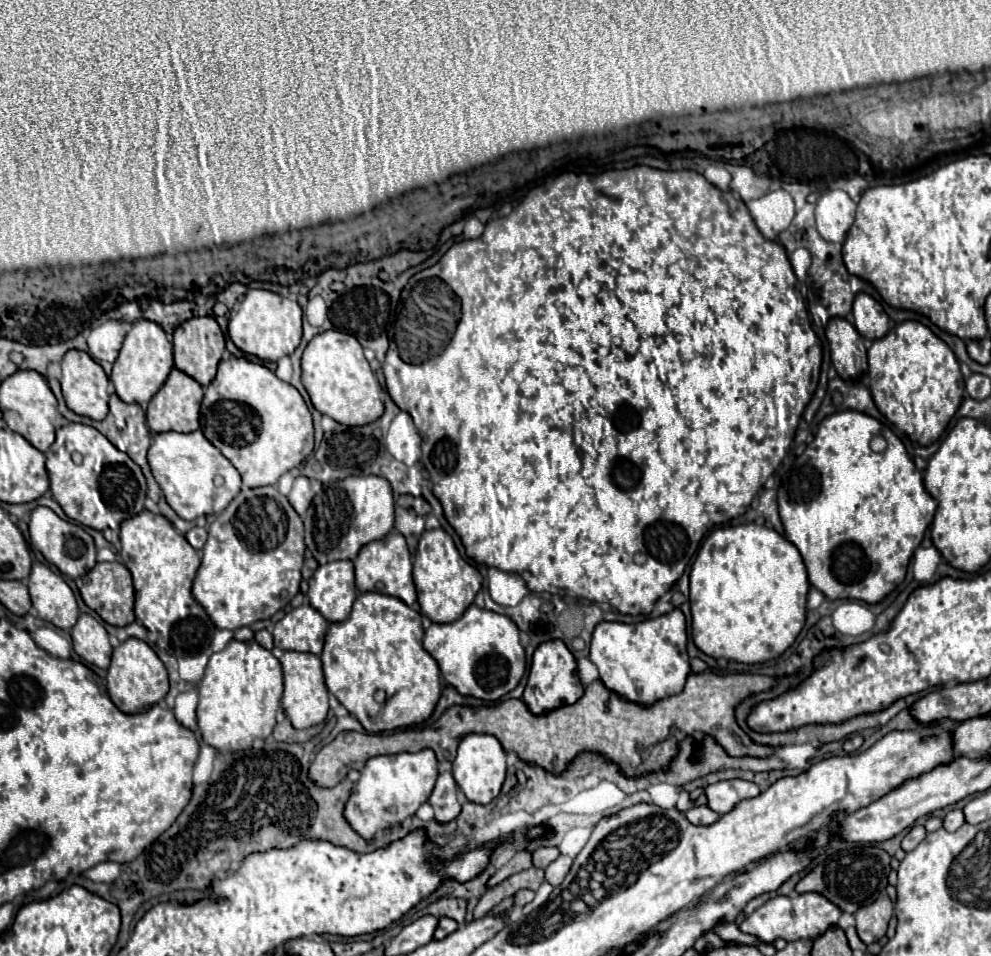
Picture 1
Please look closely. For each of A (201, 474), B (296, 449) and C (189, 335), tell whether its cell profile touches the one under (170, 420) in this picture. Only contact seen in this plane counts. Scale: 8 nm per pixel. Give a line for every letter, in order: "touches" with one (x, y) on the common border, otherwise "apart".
A: touches (175, 430)
B: touches (199, 407)
C: touches (190, 376)

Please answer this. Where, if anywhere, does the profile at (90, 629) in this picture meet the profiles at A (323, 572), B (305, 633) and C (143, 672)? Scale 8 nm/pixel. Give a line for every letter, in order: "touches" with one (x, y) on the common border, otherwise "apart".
A: apart
B: apart
C: touches (110, 657)

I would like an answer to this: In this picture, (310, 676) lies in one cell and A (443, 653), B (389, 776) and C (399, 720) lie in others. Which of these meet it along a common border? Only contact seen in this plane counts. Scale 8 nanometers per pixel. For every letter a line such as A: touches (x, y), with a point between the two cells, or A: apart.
A: apart
B: apart
C: touches (323, 675)

